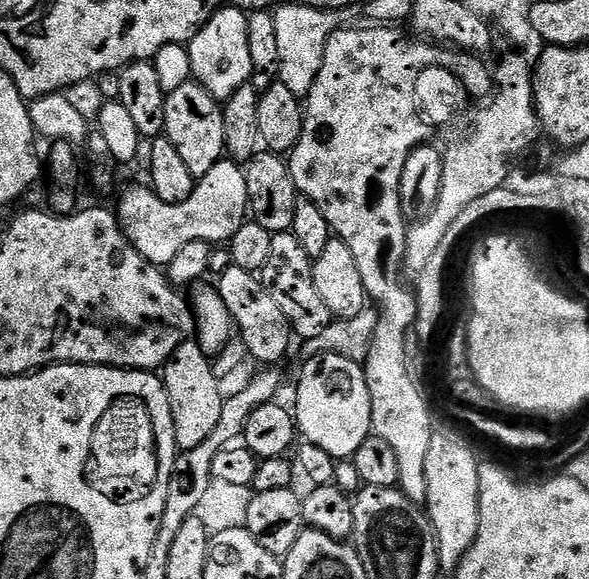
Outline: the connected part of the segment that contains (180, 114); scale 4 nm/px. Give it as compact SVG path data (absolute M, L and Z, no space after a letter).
M197 81L181 84L173 93L163 99L165 108L165 128L163 134L171 141L173 148L185 160L189 172L201 179L215 164L225 158L225 120L220 99L214 98L209 91Z

